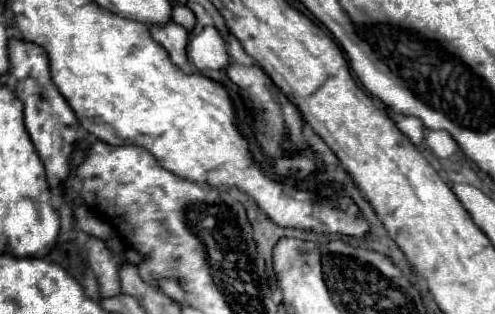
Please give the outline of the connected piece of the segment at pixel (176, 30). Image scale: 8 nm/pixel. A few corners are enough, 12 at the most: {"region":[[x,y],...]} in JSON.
{"region":[[172,19],[148,25],[174,65],[188,63],[188,31]]}

